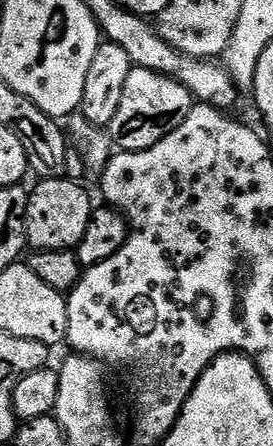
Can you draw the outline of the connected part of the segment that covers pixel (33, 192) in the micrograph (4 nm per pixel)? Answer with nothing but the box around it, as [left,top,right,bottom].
[27,177,93,251]

